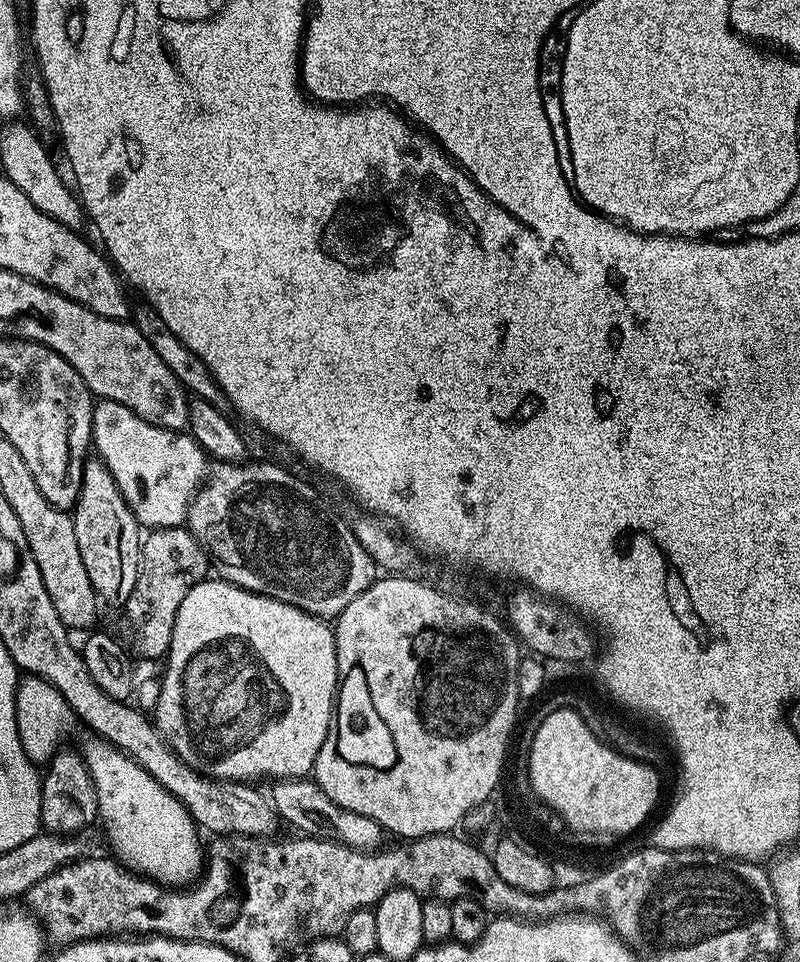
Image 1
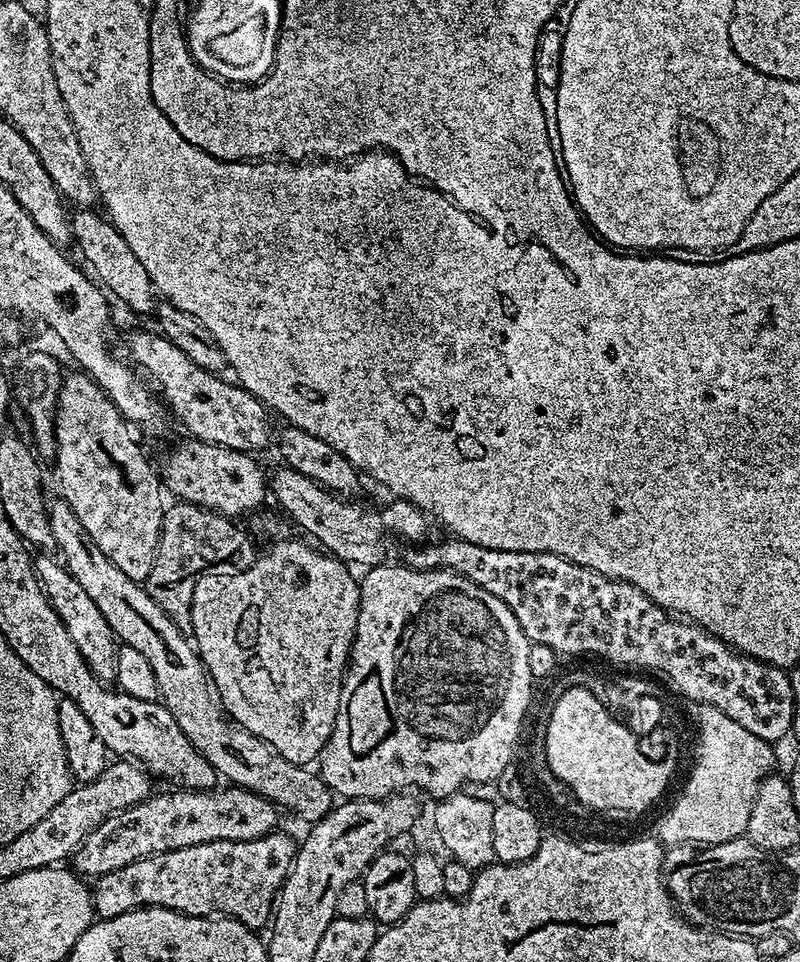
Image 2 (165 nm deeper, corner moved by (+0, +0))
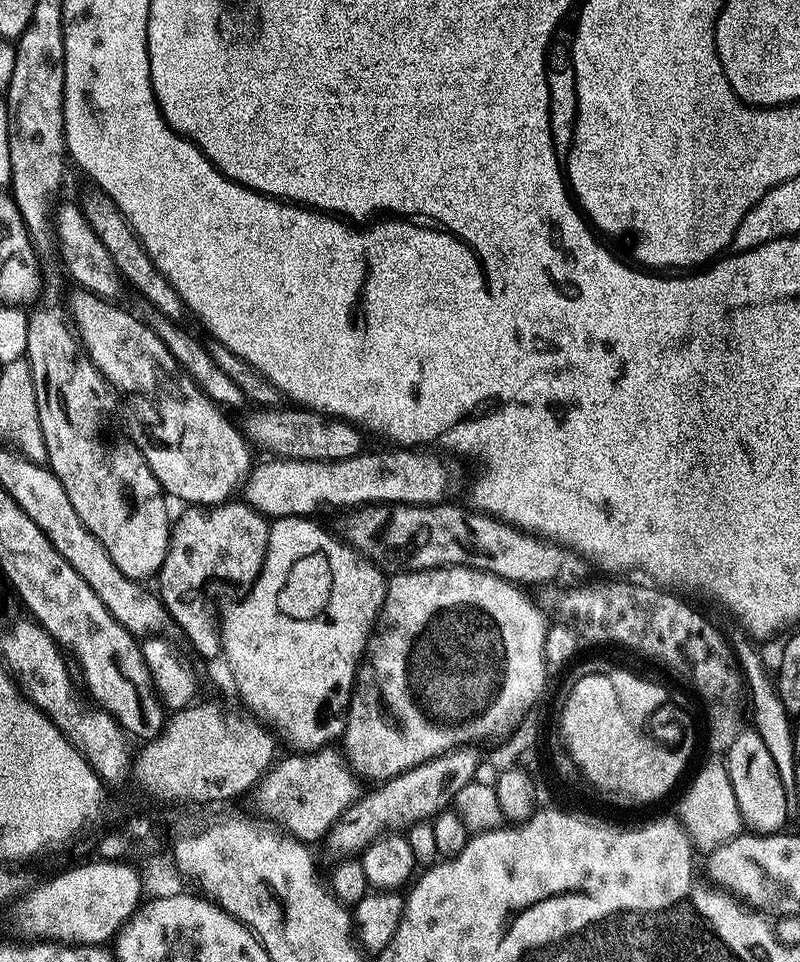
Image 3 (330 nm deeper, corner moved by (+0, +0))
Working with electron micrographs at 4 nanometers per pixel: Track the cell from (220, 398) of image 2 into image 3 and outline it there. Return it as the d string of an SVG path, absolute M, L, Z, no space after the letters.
M253 407L253 412L245 418L244 426L242 425L244 439L268 452L264 454L271 454L279 459L342 460L361 453L361 433L349 421L325 416L309 409L282 407Z

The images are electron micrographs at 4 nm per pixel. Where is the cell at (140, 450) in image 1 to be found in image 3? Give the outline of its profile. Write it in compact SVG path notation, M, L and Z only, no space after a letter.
M394 448L384 455L376 454L374 452L361 452L348 459L342 460L298 460L298 459L279 459L268 458L265 464L260 464L248 472L246 479L243 481L242 490L244 488L244 496L242 496L243 503L250 505L256 512L260 513L265 518L279 518L281 516L294 515L311 515L318 506L328 504L330 506L346 506L345 508L352 508L355 506L363 506L367 503L399 503L399 504L437 504L445 499L445 492L448 488L448 470L447 468L434 456L420 454L418 450Z

